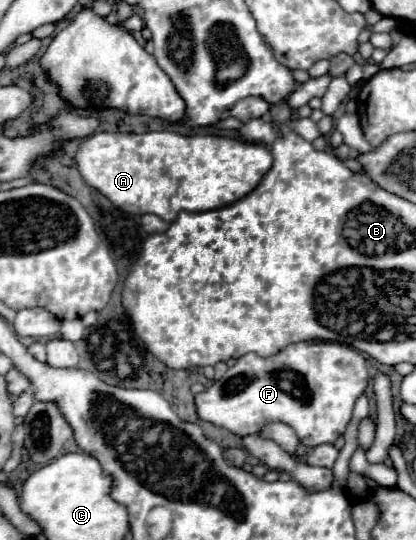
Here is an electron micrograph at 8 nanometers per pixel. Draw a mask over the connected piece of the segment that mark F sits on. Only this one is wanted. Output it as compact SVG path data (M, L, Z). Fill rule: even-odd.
M329 341L293 343L271 357L259 357L257 353L247 353L239 357L237 363L229 367L219 381L215 381L211 387L195 395L195 407L199 419L209 421L213 425L221 425L233 431L235 435L251 435L257 433L267 423L281 421L295 429L297 437L305 447L317 447L323 443L335 443L335 439L343 435L351 419L355 401L359 399L359 395L365 393L367 383L369 375L365 359L351 347Z

